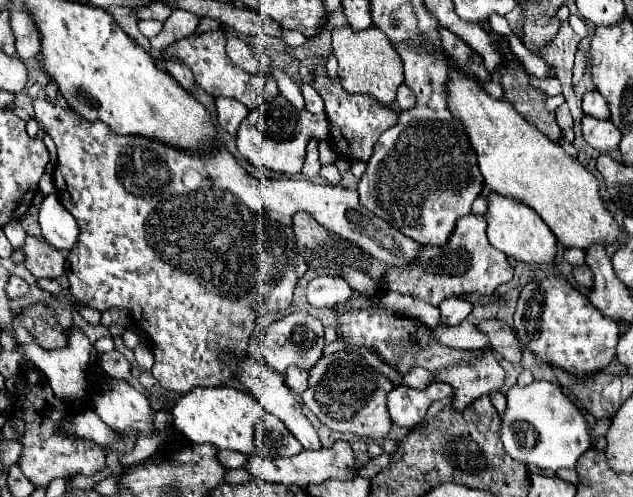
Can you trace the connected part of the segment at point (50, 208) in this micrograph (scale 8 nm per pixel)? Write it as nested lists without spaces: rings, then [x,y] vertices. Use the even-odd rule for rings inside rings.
[[[49,194],[43,200],[43,206],[39,210],[39,224],[41,224],[41,234],[57,250],[71,252],[75,248],[77,236],[79,236],[79,226],[55,194]]]

